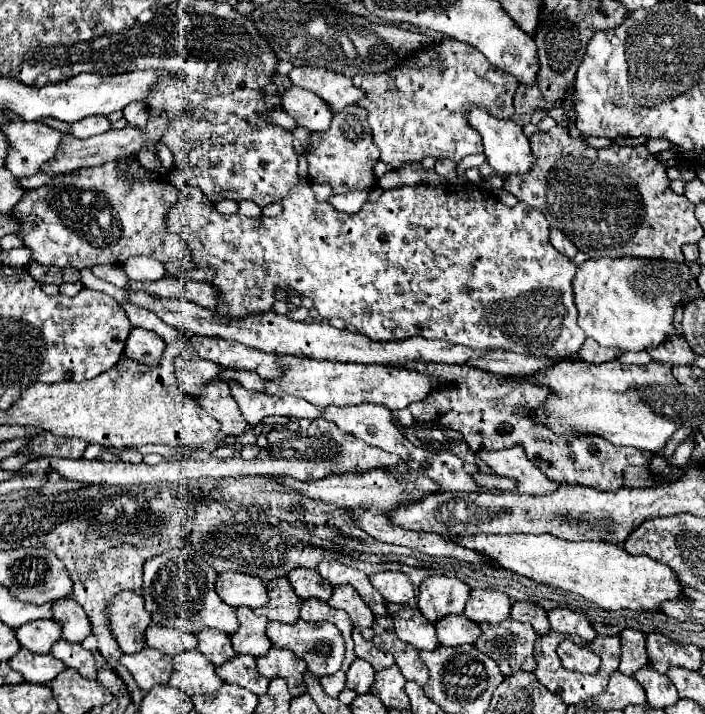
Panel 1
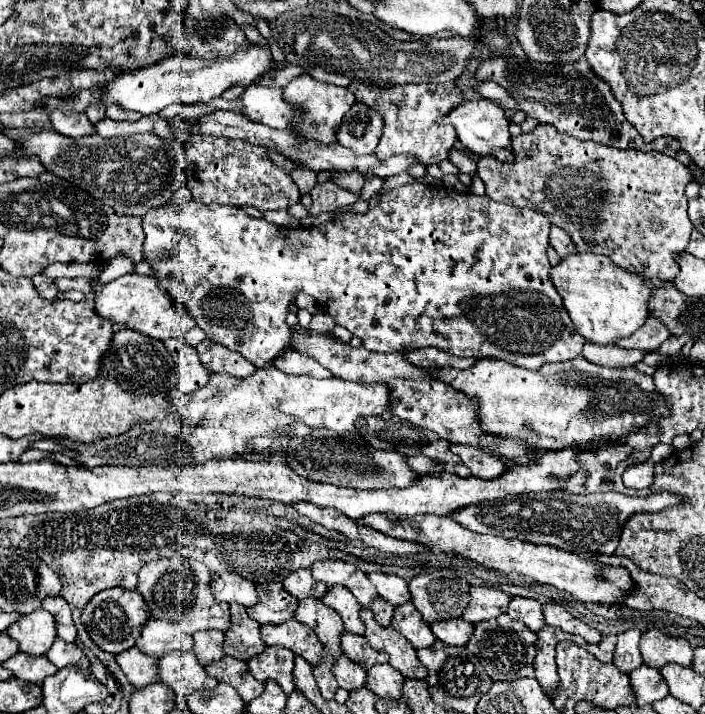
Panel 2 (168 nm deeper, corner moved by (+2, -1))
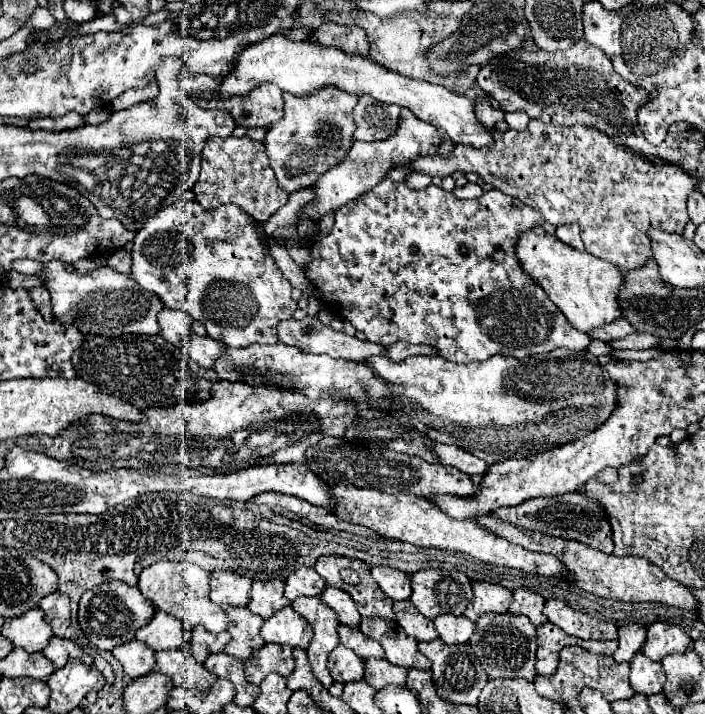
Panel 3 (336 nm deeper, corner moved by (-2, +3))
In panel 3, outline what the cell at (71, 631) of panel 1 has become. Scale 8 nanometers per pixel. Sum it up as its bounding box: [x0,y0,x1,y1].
[39,591,71,637]

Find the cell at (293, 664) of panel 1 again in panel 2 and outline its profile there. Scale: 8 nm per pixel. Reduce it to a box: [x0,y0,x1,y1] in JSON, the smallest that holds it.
[249,647,295,695]

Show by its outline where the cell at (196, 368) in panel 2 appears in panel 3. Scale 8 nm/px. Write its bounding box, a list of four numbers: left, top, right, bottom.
[157,307,191,345]

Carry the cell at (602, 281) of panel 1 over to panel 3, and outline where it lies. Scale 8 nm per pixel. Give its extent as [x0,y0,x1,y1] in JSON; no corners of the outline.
[515,227,623,333]

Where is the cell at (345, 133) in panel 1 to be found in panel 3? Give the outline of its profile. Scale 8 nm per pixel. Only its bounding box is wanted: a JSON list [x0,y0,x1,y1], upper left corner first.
[355,97,401,141]

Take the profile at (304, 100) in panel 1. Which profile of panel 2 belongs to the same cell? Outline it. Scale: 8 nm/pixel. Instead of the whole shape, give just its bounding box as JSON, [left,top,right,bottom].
[243,85,299,129]

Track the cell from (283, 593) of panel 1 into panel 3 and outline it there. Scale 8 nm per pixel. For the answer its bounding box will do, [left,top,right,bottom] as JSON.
[247,579,291,619]

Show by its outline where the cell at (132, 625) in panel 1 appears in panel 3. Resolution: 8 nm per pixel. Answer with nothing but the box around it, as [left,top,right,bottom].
[77,581,155,651]

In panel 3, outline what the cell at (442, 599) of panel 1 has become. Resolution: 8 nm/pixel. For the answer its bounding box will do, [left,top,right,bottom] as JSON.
[411,569,471,619]

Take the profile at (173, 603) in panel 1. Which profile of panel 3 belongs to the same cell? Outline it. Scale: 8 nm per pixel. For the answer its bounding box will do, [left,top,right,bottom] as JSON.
[139,561,227,633]

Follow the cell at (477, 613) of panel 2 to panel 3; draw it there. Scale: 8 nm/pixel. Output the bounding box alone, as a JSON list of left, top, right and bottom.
[463,581,513,621]

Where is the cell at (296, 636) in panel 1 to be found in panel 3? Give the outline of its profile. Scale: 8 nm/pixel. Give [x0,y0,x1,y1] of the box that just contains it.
[261,605,313,649]

